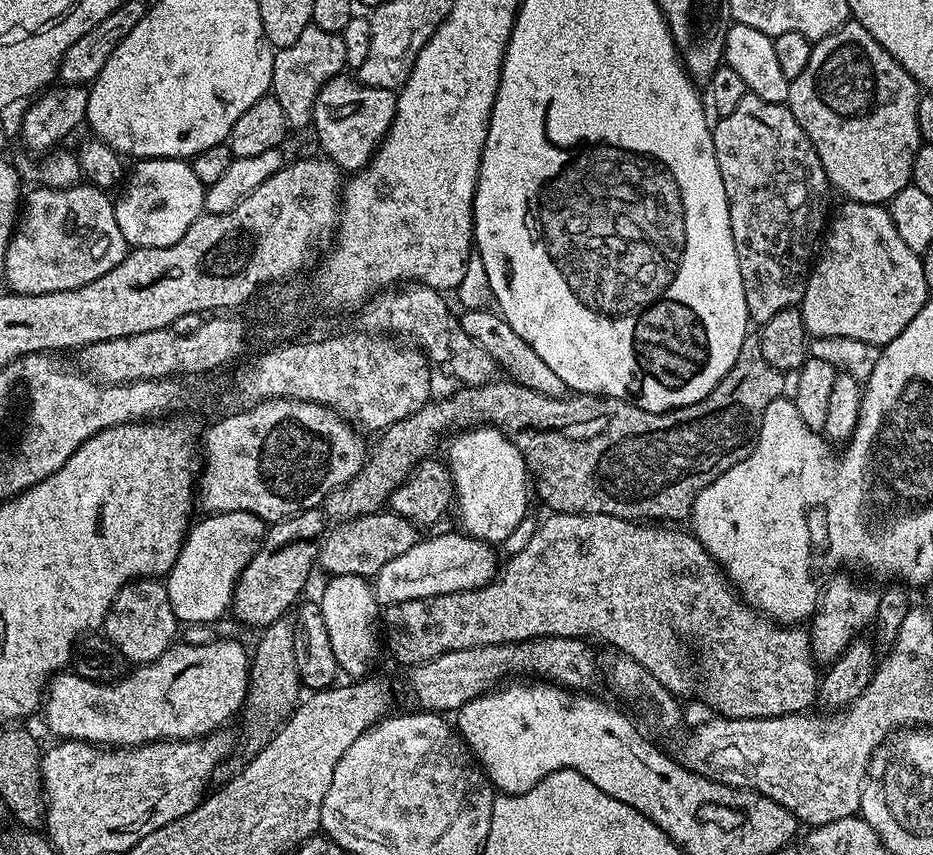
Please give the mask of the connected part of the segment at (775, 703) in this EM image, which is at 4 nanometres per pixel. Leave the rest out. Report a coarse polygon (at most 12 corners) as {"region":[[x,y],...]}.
{"region":[[552,512],[486,586],[383,609],[415,666],[597,636],[729,720],[818,700],[812,637],[676,526]]}

